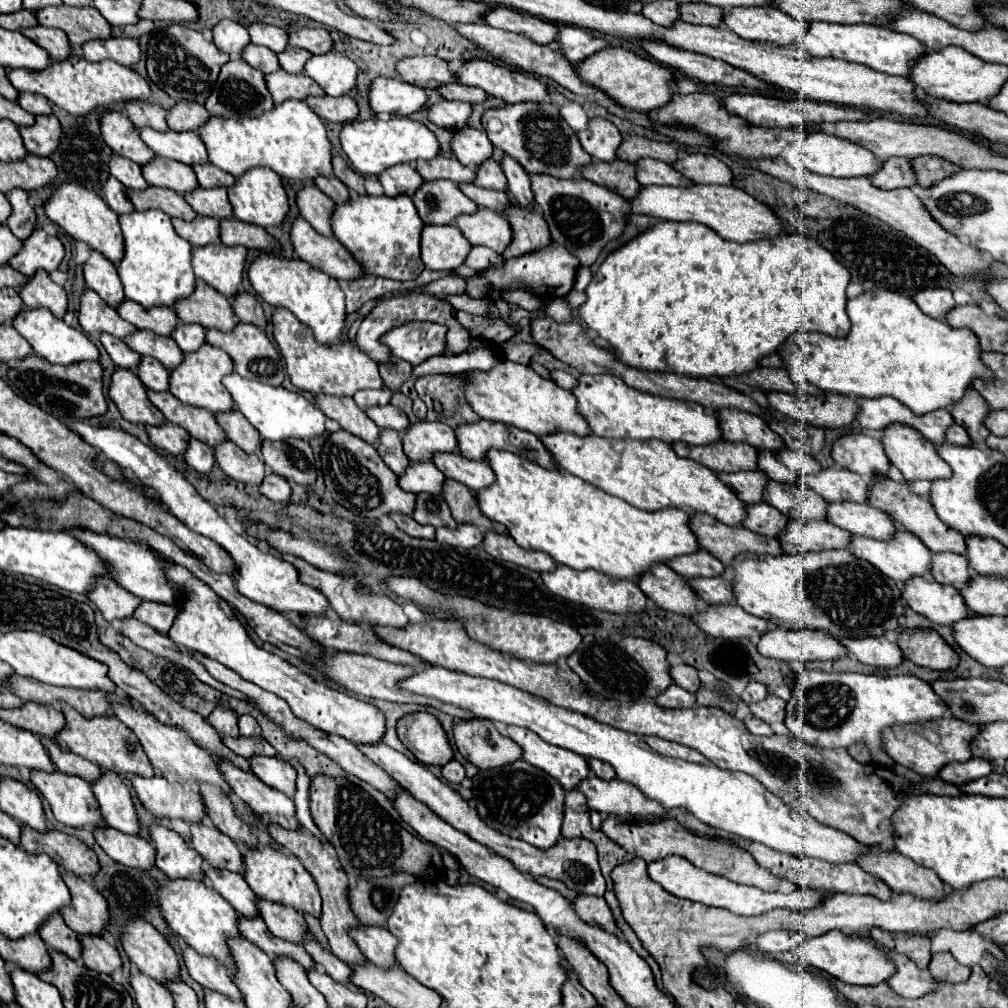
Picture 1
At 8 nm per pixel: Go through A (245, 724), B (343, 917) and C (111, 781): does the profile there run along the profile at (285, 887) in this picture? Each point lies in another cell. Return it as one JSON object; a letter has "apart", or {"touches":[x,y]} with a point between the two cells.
{"A":"apart","B":{"touches":[307,872]},"C":"apart"}

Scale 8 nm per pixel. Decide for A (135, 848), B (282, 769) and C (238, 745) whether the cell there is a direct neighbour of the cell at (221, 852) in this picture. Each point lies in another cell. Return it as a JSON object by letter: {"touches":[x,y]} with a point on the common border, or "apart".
{"A":"apart","B":"apart","C":"apart"}

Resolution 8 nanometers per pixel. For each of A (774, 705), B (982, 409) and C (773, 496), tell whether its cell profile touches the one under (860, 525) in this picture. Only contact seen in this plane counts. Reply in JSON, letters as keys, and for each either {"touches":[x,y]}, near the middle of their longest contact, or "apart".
{"A":"apart","B":"apart","C":{"touches":[826,511]}}

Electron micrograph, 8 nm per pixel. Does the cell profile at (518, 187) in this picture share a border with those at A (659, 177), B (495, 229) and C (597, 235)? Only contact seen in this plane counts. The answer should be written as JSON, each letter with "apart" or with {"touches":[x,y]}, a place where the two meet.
{"A":"apart","B":"apart","C":{"touches":[531,189]}}

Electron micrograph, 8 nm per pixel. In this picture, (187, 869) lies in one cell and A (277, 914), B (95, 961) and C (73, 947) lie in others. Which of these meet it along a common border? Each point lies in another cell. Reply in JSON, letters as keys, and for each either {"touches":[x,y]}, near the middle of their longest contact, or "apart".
{"A":"apart","B":"apart","C":"apart"}

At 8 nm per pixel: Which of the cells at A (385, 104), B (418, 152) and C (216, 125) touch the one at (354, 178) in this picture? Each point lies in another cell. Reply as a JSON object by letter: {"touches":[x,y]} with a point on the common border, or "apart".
{"A":"apart","B":{"touches":[356,170]},"C":{"touches":[331,164]}}

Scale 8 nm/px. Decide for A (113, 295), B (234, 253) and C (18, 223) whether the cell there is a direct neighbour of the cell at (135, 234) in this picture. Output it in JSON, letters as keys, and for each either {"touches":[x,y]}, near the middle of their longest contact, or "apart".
{"A":{"touches":[119,280]},"B":{"touches":[191,263]},"C":"apart"}

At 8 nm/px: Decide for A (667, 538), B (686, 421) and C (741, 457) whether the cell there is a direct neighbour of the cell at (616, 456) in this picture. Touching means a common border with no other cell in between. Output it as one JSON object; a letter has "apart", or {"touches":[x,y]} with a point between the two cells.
{"A":{"touches":[618,496]},"B":{"touches":[630,438]},"C":{"touches":[692,460]}}

